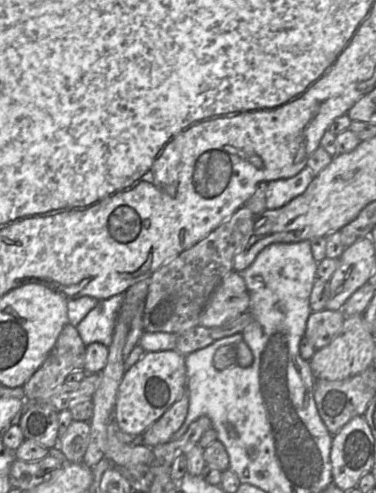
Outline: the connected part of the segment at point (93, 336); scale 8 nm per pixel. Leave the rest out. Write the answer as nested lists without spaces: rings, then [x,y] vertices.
[[[123,294],[98,301],[98,304],[76,326],[86,346],[94,342],[110,346],[117,313],[122,302]]]

